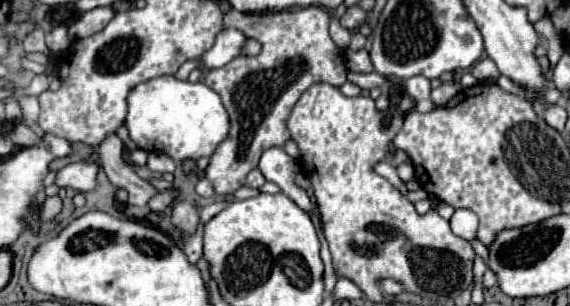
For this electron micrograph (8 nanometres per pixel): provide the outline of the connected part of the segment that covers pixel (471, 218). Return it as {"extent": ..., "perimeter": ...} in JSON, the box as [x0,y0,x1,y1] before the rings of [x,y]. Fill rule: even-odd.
{"extent":[449,208,479,240],"perimeter":[[[467,208],[455,210],[449,224],[451,224],[453,234],[457,234],[457,236],[461,236],[465,240],[473,240],[477,236],[479,220],[477,220],[477,214],[473,214],[473,210],[467,210]]]}

